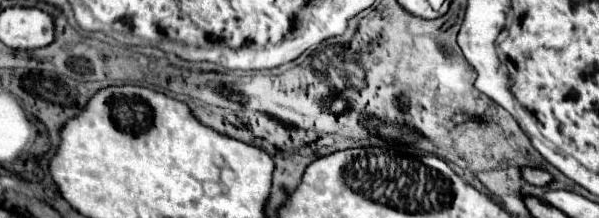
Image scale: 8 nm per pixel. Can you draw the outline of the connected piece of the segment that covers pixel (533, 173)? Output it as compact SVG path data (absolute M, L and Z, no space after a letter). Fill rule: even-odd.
M522 168L520 174L532 186L546 186L552 180L552 176L546 170L540 170L540 168Z

